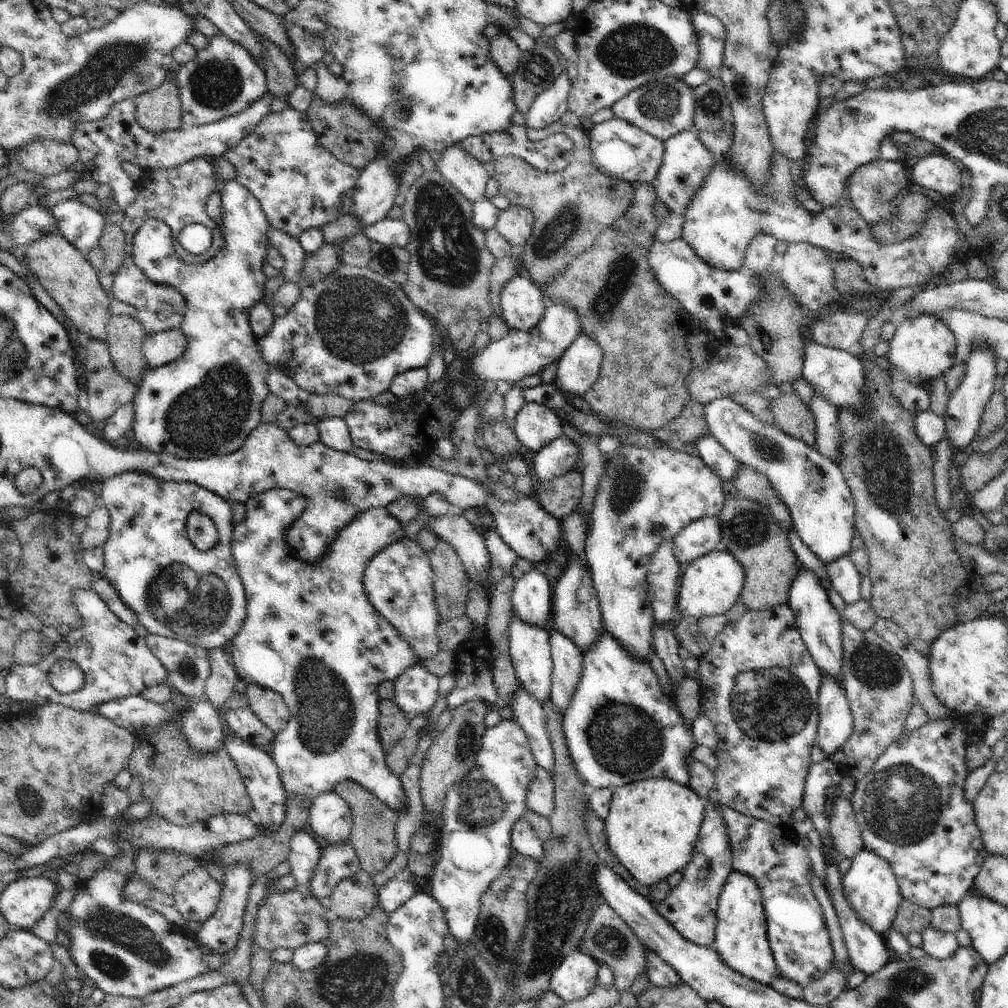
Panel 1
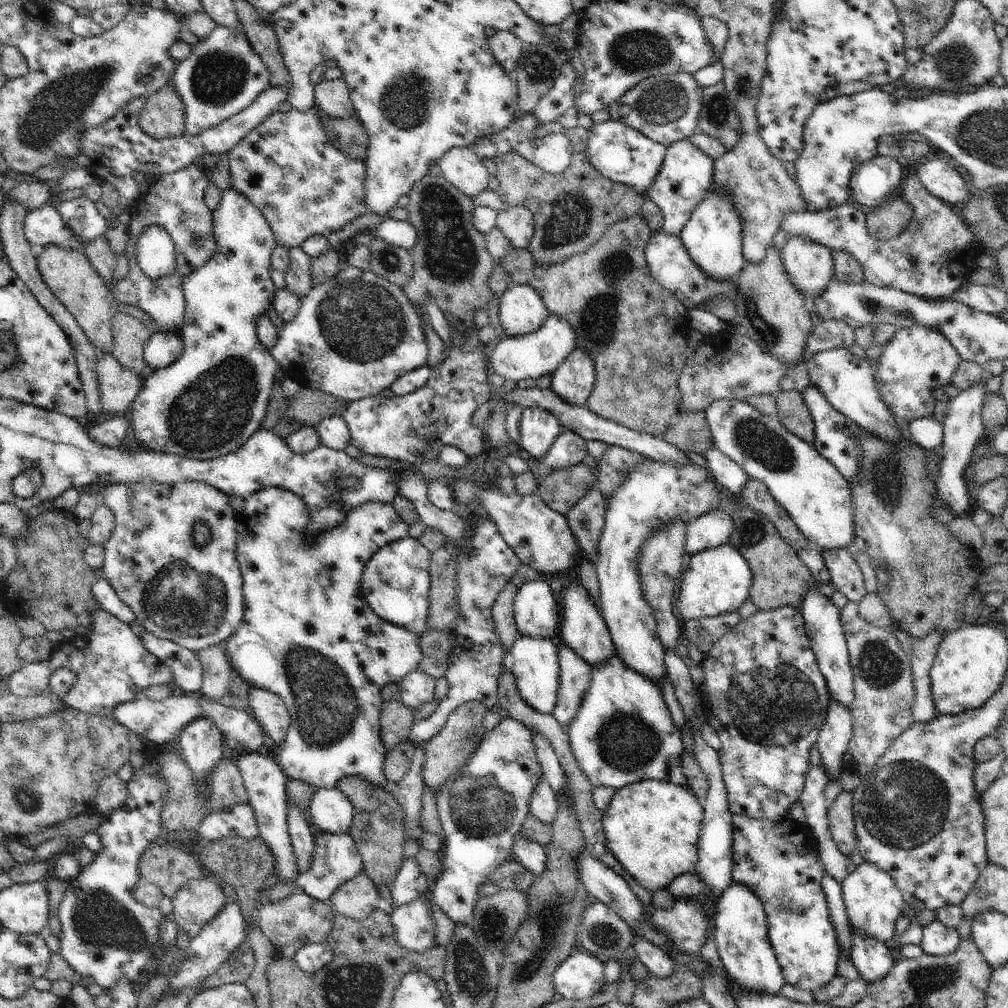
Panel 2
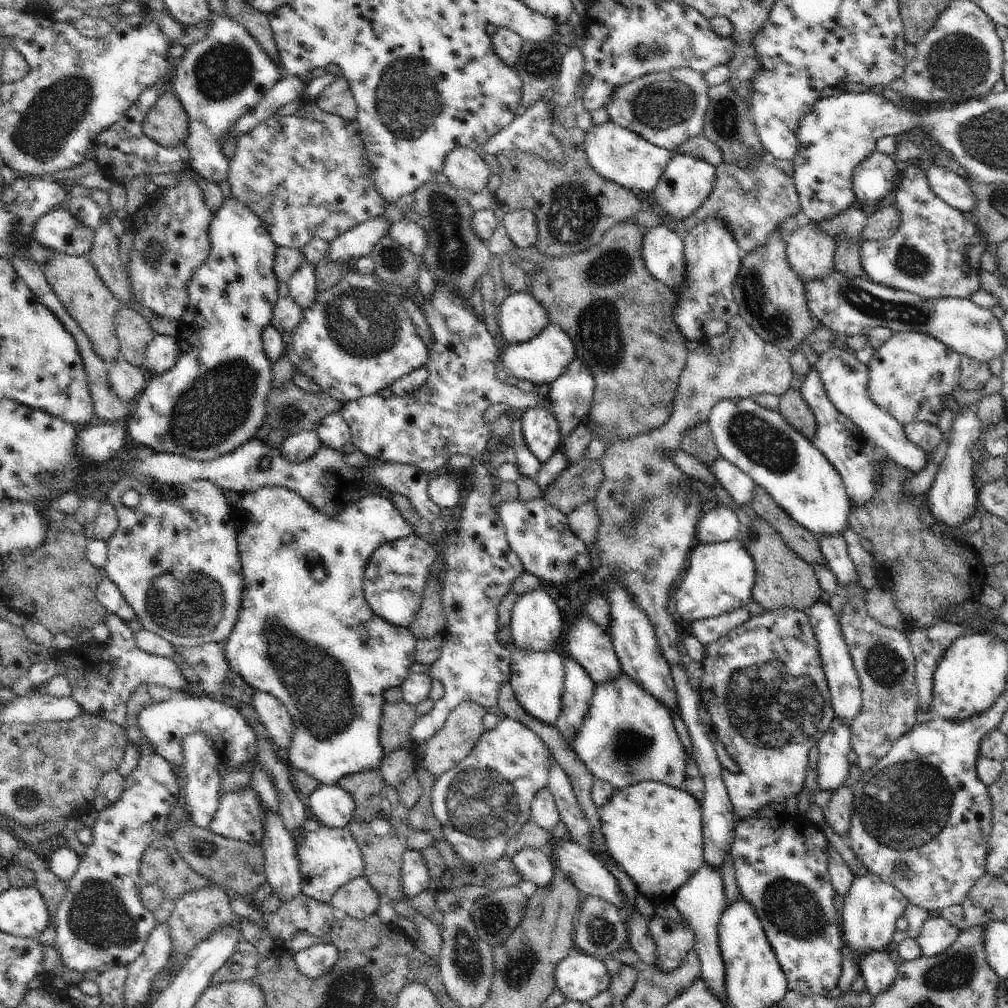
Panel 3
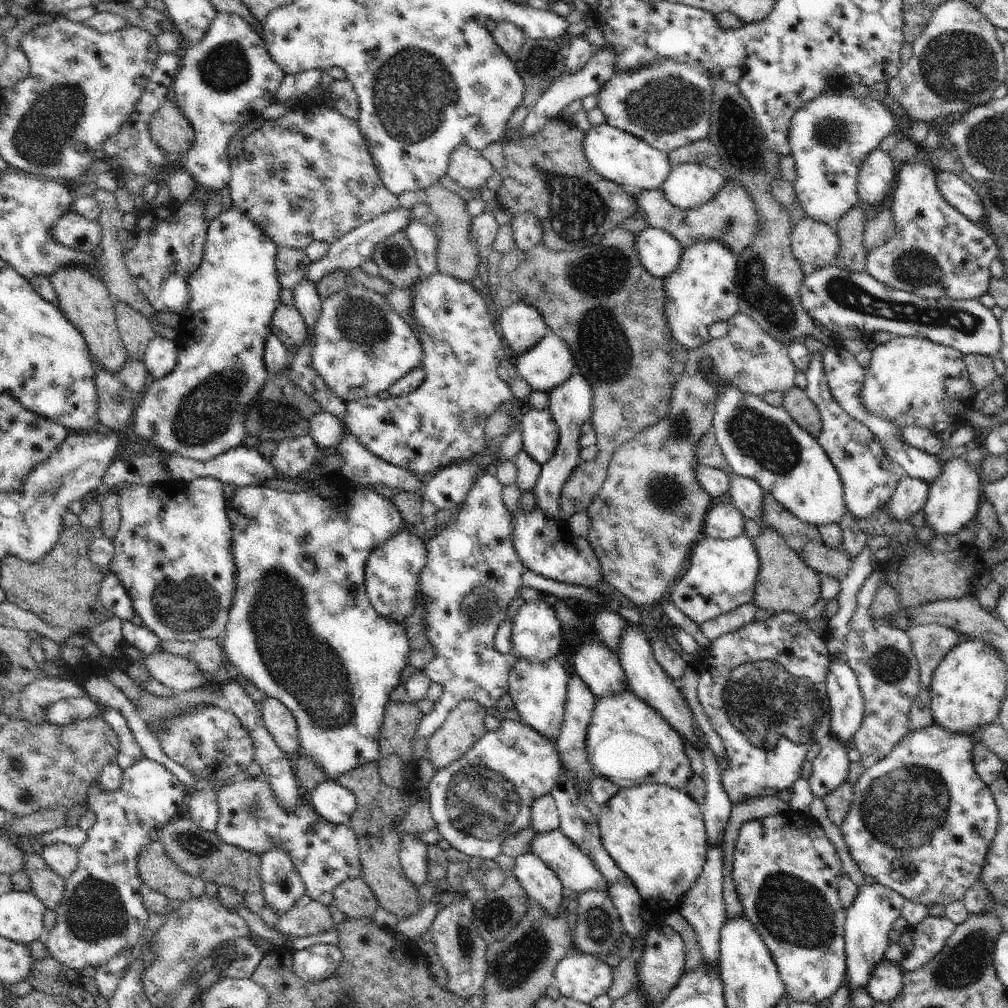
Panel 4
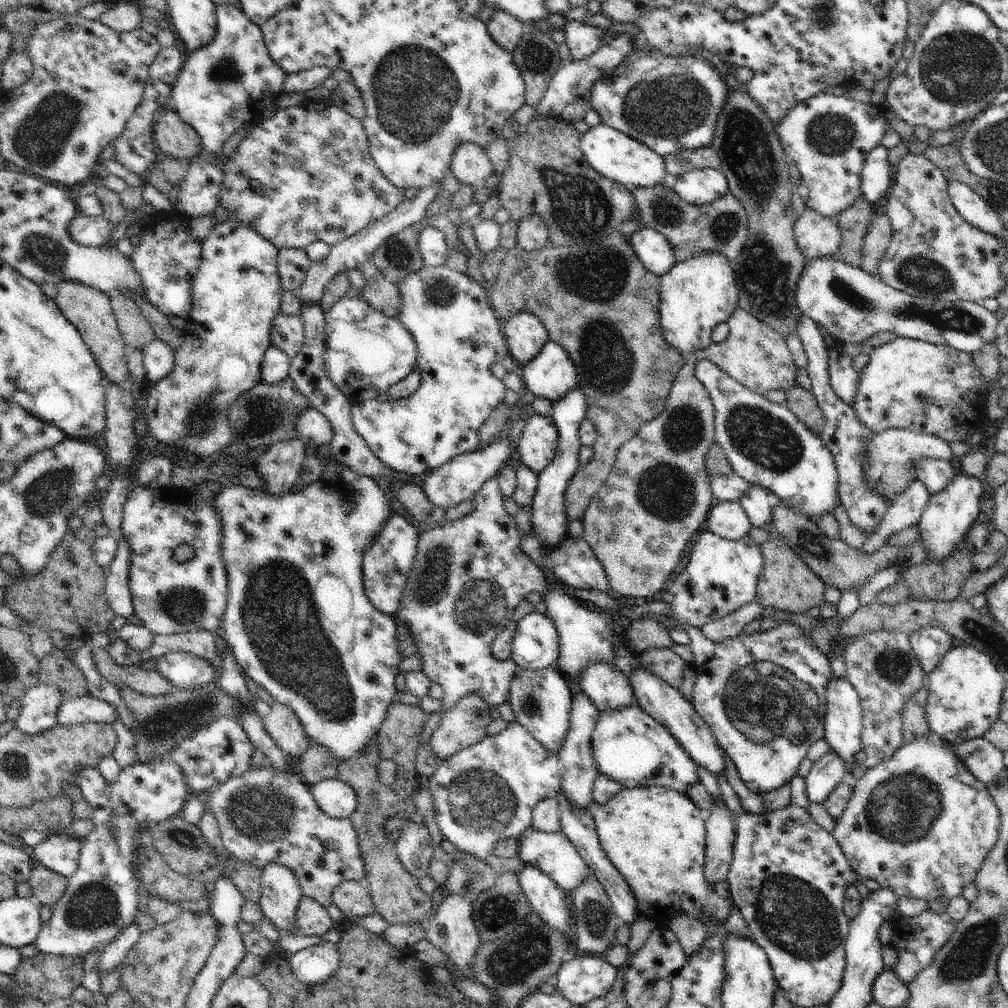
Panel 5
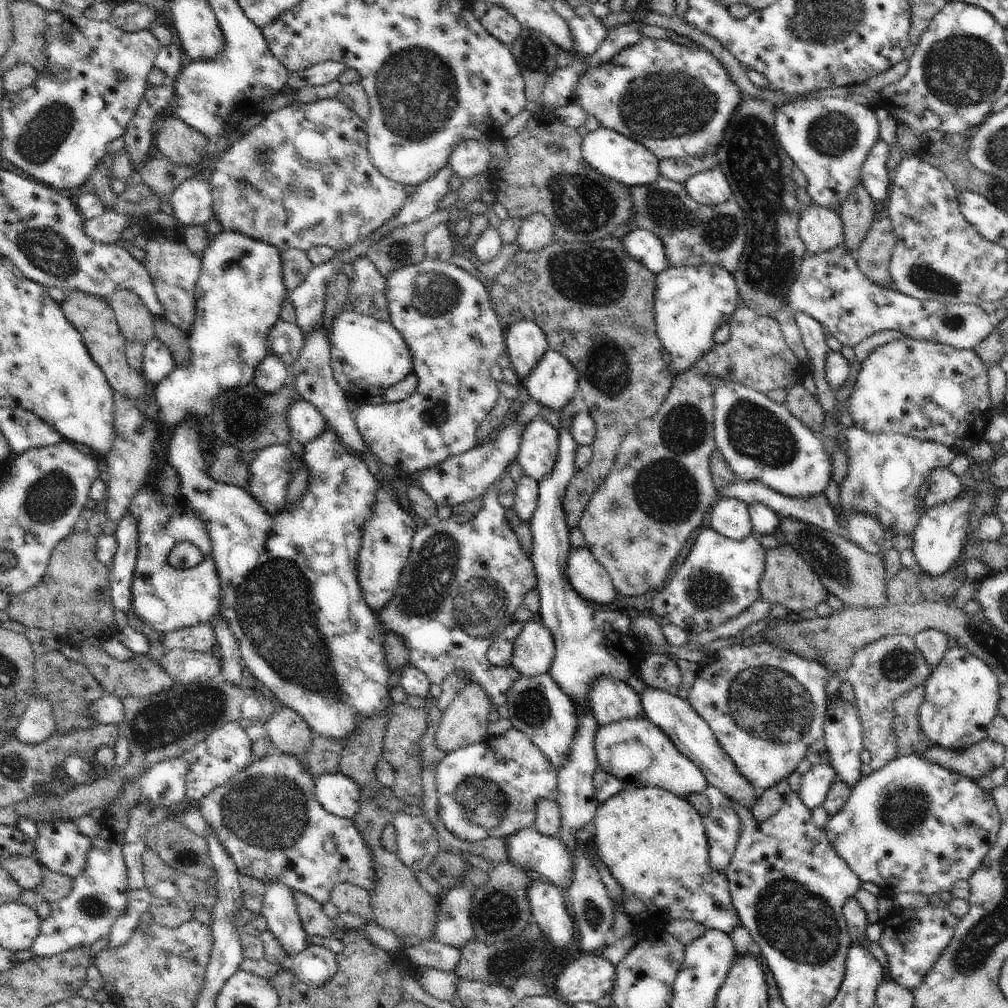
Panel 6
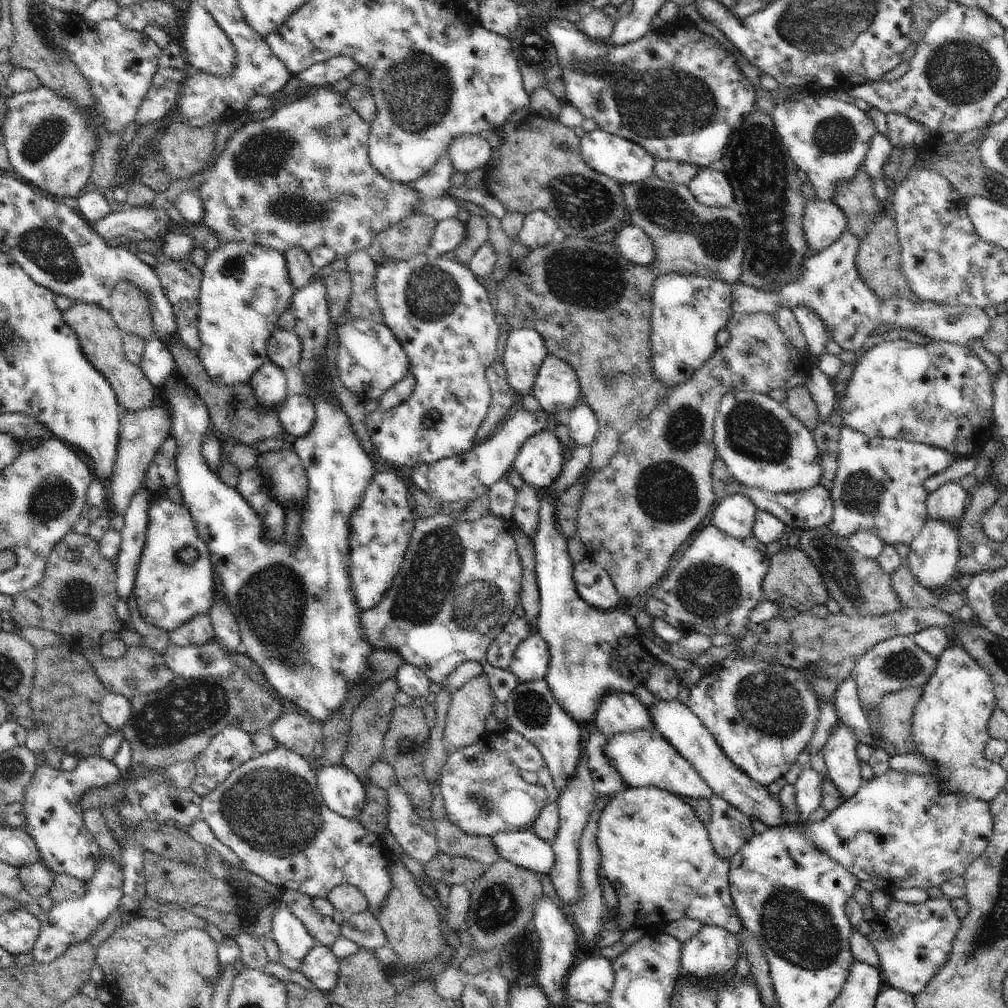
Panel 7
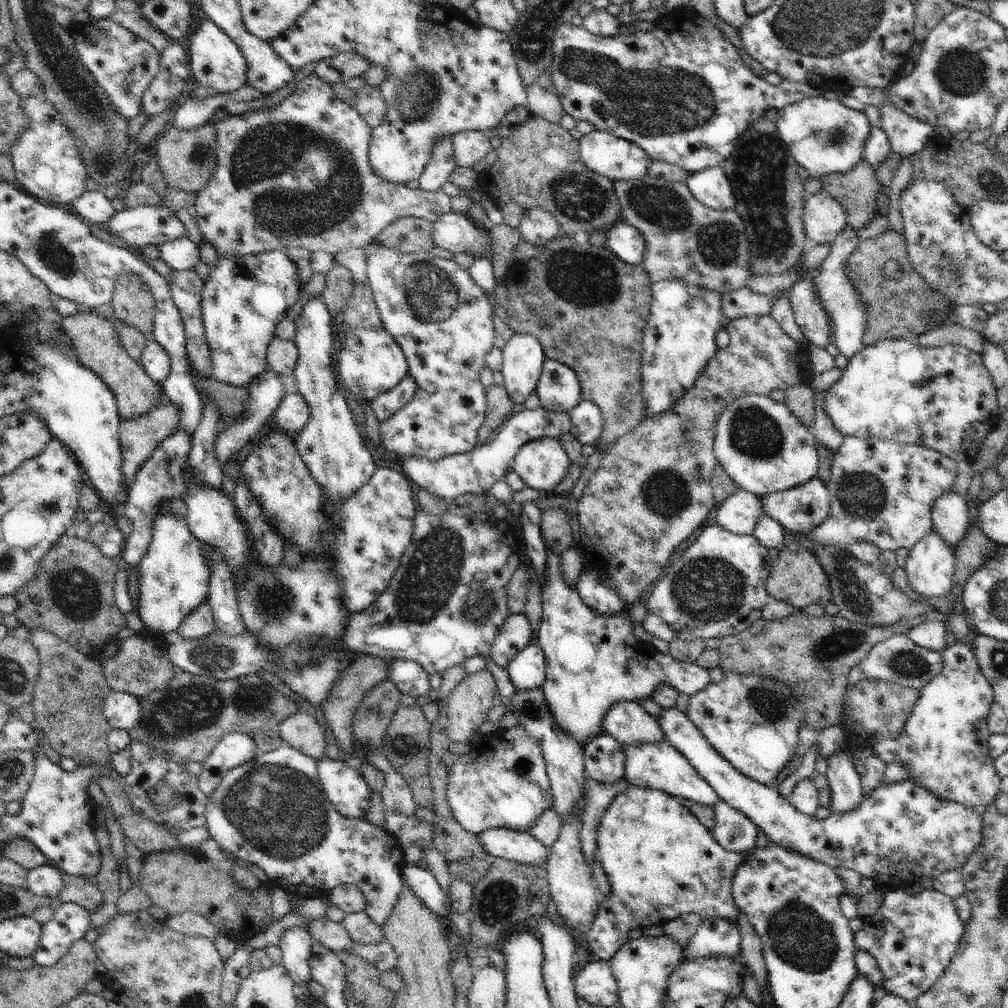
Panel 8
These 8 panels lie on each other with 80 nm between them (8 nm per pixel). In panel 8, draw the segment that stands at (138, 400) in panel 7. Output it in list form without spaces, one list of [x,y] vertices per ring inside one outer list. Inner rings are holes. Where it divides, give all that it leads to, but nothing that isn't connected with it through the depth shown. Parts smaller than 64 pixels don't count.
[[[81,309],[78,314],[63,317],[61,328],[75,348],[75,355],[84,368],[91,370],[114,393],[122,421],[140,419],[161,404],[163,388],[152,380],[122,346],[116,326],[94,310]]]

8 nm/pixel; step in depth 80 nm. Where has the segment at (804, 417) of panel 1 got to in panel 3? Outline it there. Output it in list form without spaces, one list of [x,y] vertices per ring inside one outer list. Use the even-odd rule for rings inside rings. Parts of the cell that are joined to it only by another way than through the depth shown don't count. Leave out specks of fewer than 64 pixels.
[[[790,388],[780,396],[779,412],[796,432],[813,442],[817,424],[812,410],[802,398],[800,390]]]

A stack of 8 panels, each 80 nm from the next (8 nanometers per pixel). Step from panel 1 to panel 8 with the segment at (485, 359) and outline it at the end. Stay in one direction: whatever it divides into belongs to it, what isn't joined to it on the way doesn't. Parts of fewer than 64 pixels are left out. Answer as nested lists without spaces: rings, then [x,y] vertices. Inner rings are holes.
[[[546,359],[536,385],[540,406],[559,413],[576,408],[580,404],[581,384],[575,372],[555,359]]]

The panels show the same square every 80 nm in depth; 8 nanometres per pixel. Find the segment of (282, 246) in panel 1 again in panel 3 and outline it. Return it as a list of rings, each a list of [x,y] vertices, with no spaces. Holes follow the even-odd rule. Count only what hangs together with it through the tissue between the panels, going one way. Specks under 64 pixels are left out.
[[[303,259],[298,270],[288,280],[287,288],[289,296],[302,311],[312,308],[312,302],[316,302],[316,294],[318,294],[315,266]]]

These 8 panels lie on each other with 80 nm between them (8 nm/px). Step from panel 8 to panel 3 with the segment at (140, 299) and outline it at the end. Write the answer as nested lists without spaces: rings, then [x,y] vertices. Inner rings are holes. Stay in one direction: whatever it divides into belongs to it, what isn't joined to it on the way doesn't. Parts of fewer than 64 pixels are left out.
[[[124,303],[116,312],[114,325],[120,346],[118,361],[126,360],[132,366],[142,367],[146,346],[157,333],[146,319]]]

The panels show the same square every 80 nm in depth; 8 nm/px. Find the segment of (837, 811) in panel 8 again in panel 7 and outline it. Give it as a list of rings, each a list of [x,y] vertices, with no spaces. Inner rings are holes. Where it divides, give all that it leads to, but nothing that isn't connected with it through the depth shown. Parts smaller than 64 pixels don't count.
[[[839,720],[821,750],[827,768],[826,776],[836,786],[836,790],[839,790],[844,801],[851,799],[863,783],[860,776],[861,762],[856,756],[855,748],[864,740]]]

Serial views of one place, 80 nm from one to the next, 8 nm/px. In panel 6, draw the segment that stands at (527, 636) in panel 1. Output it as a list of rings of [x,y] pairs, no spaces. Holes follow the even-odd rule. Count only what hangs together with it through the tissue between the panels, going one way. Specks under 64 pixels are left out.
[[[546,672],[537,677],[518,677],[508,690],[506,708],[512,726],[523,732],[560,772],[568,762],[572,745],[578,730],[578,708],[574,707],[562,689]]]

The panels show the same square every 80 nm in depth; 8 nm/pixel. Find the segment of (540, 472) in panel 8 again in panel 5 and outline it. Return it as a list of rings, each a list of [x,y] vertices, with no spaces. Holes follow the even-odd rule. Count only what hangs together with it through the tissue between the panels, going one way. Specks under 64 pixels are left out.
[[[534,414],[526,420],[522,436],[518,440],[517,454],[521,462],[540,475],[556,456],[558,440],[553,418],[550,415]]]

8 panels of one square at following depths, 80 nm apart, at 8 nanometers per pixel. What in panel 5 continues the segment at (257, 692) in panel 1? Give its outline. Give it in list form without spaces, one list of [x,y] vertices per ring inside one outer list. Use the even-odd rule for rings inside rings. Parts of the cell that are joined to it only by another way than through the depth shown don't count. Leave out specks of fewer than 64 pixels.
[[[275,701],[270,714],[264,716],[262,721],[265,732],[290,759],[295,760],[304,752],[311,751],[312,743],[308,740],[300,720],[288,706]]]

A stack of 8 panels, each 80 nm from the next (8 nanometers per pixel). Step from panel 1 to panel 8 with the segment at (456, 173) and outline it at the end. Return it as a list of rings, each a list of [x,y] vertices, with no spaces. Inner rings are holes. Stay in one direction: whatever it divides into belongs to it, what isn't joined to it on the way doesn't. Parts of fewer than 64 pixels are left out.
[[[460,131],[453,136],[454,158],[458,167],[472,167],[493,150],[485,131]]]

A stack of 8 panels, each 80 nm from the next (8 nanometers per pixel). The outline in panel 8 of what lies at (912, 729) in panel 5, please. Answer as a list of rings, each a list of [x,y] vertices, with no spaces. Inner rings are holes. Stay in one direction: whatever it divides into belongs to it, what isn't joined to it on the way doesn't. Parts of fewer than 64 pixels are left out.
[[[864,677],[861,681],[853,684],[845,690],[843,696],[843,716],[846,718],[845,722],[848,723],[848,719],[855,721],[856,734],[860,734],[860,725],[862,726],[862,736],[868,732],[870,734],[869,741],[872,746],[876,743],[899,738],[903,726],[906,724],[908,717],[910,716],[915,702],[921,695],[921,689],[913,689],[910,687],[903,687],[895,682],[886,682],[869,679]]]

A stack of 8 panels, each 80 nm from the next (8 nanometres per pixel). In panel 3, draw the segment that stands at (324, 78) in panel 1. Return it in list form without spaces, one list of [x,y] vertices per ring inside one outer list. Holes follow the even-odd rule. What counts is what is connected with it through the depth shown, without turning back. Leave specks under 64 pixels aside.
[[[338,77],[332,84],[326,86],[314,101],[324,112],[341,118],[355,121],[357,105],[345,78]]]

